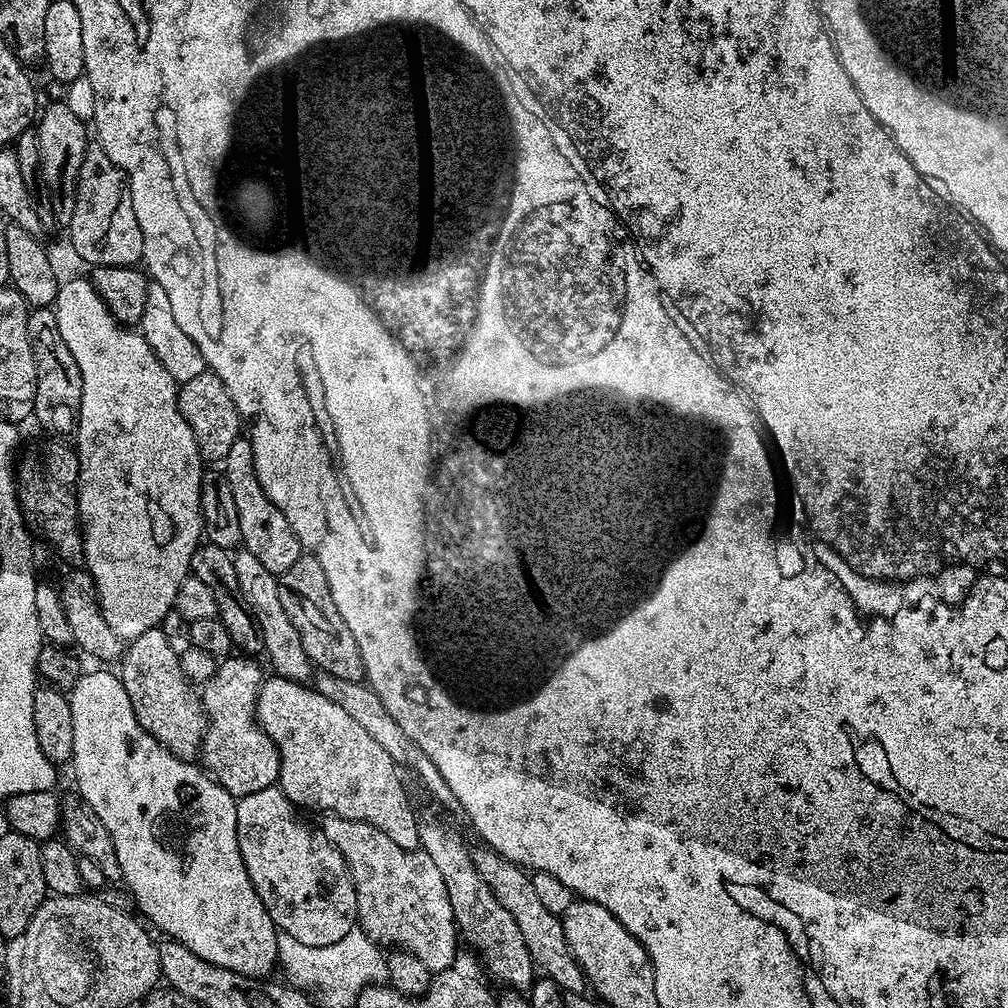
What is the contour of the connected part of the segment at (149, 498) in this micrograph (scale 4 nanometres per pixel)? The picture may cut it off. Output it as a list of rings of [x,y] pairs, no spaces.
[[[65,279],[56,295],[54,311],[58,318],[58,330],[61,332],[66,346],[70,346],[70,354],[74,354],[74,362],[78,362],[82,374],[82,406],[80,407],[80,421],[76,423],[74,433],[74,447],[80,463],[76,497],[80,511],[80,526],[84,529],[83,567],[92,576],[96,587],[96,597],[110,630],[114,630],[114,634],[118,634],[121,640],[127,642],[138,638],[138,634],[146,634],[146,630],[157,627],[166,613],[173,611],[178,586],[192,571],[192,559],[202,543],[204,531],[204,514],[200,494],[204,490],[206,462],[200,456],[194,430],[190,428],[186,418],[180,413],[176,397],[178,391],[176,380],[170,378],[170,374],[166,374],[166,366],[162,366],[162,362],[158,362],[154,350],[150,350],[146,338],[141,336],[139,331],[122,325],[113,318],[106,302],[102,302],[102,298],[94,290],[91,279],[68,281]]]

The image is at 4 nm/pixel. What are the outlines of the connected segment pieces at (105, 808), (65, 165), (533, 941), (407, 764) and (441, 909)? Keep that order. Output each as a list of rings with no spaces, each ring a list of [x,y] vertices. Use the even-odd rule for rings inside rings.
[[[85,671],[70,689],[68,701],[74,722],[70,769],[76,775],[75,791],[110,832],[123,887],[131,903],[140,907],[139,915],[157,933],[164,932],[160,934],[177,940],[186,950],[214,966],[243,976],[271,977],[268,975],[278,964],[278,929],[266,906],[262,906],[262,898],[258,898],[238,850],[237,797],[231,796],[199,763],[179,760],[169,748],[142,730],[134,706],[130,706],[130,694],[126,694],[126,686],[122,686],[115,671]]]
[[[58,102],[48,104],[45,108],[43,105],[35,121],[34,131],[40,147],[40,175],[43,187],[48,187],[45,188],[46,194],[52,199],[52,213],[56,224],[66,226],[74,218],[78,170],[82,170],[84,155],[90,143],[89,129],[84,122],[78,120],[77,115],[65,102]]]
[[[483,851],[472,852],[474,866],[478,870],[478,874],[482,874],[482,882],[486,882],[486,886],[490,886],[494,898],[498,898],[498,902],[502,902],[502,906],[506,906],[506,910],[510,910],[514,922],[518,922],[518,930],[522,930],[522,939],[530,952],[533,965],[539,971],[540,969],[544,971],[541,973],[547,979],[554,981],[561,991],[565,993],[584,992],[588,983],[580,963],[573,957],[569,943],[566,942],[563,919],[550,914],[550,910],[546,910],[546,905],[538,899],[534,891],[531,875],[525,869],[502,859],[496,852]]]
[[[319,671],[311,677],[311,685],[316,692],[321,693],[324,698],[329,698],[340,706],[354,722],[360,723],[371,735],[374,742],[378,742],[382,750],[394,758],[396,764],[403,769],[410,768],[418,776],[423,786],[444,806],[455,809],[458,806],[457,799],[454,798],[454,792],[446,783],[446,778],[438,773],[434,762],[425,756],[425,752],[409,738],[402,726],[394,720],[393,716],[387,710],[383,700],[377,696],[376,692],[363,681],[356,681],[344,678],[337,678],[329,671]]]
[[[325,815],[319,831],[335,846],[348,867],[356,891],[358,928],[375,944],[388,950],[403,950],[414,954],[422,966],[435,974],[446,972],[456,960],[458,929],[450,910],[446,882],[430,854],[422,850],[402,850],[390,842],[382,830],[366,822]]]

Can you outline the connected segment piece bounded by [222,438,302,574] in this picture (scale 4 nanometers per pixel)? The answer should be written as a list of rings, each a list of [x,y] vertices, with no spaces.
[[[241,438],[230,446],[230,454],[222,462],[222,471],[226,477],[226,483],[230,486],[230,494],[234,494],[234,506],[238,510],[238,526],[242,526],[242,538],[240,543],[243,551],[254,554],[266,570],[282,574],[298,562],[302,554],[300,540],[294,534],[290,522],[286,522],[286,514],[274,506],[262,486],[258,482],[254,468],[254,450],[252,441],[248,438]]]

